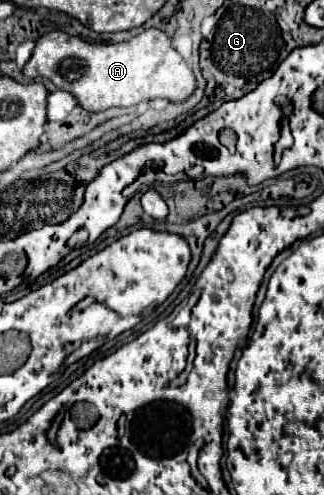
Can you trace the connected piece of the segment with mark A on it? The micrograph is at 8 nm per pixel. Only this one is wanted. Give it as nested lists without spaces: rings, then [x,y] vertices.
[[[147,29],[125,43],[87,43],[79,37],[73,37],[65,31],[49,31],[43,37],[37,39],[35,51],[27,65],[23,67],[25,77],[47,77],[53,81],[57,89],[69,91],[79,99],[79,105],[87,111],[105,111],[109,107],[133,107],[145,99],[169,99],[169,101],[185,101],[195,89],[197,81],[189,67],[189,63],[181,57],[181,53],[171,45],[171,39],[167,33],[159,29]]]

